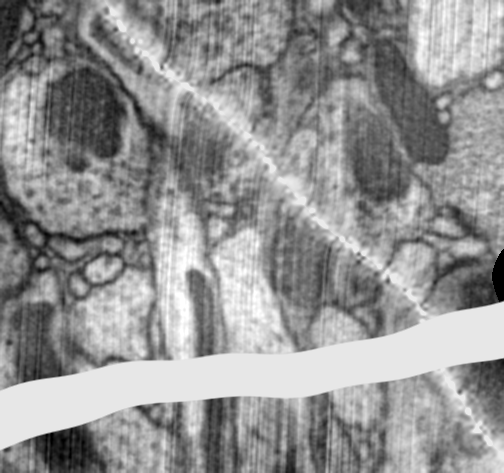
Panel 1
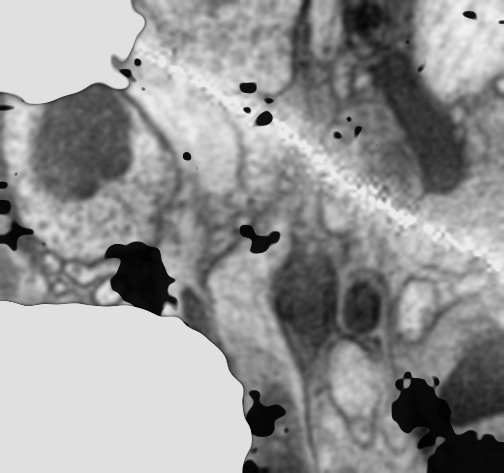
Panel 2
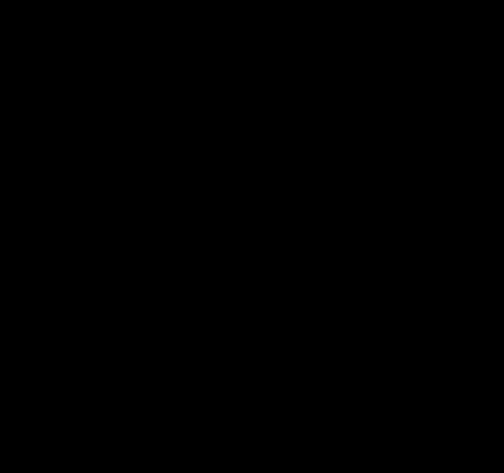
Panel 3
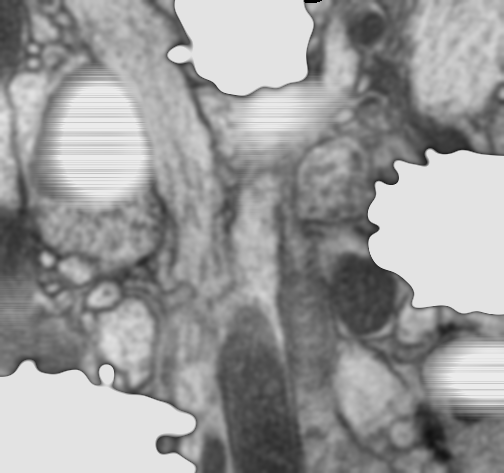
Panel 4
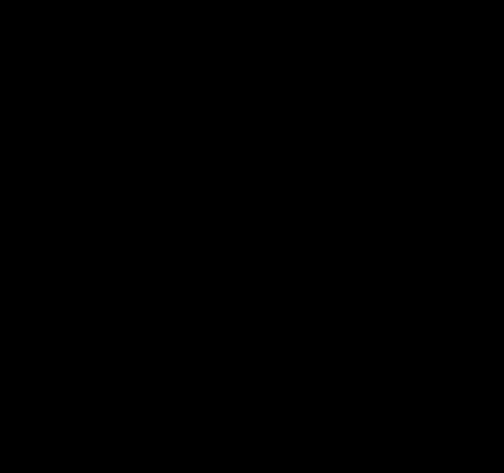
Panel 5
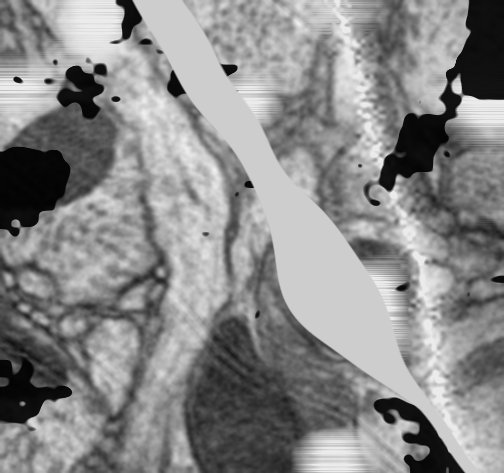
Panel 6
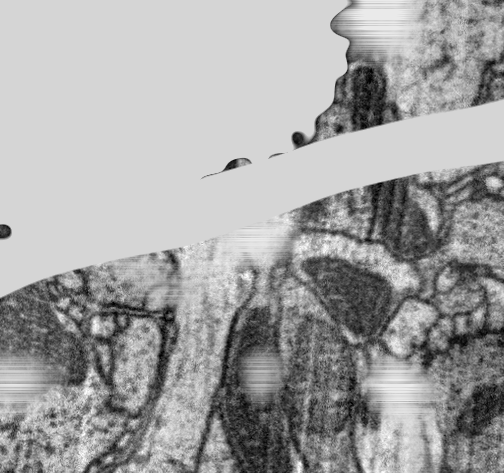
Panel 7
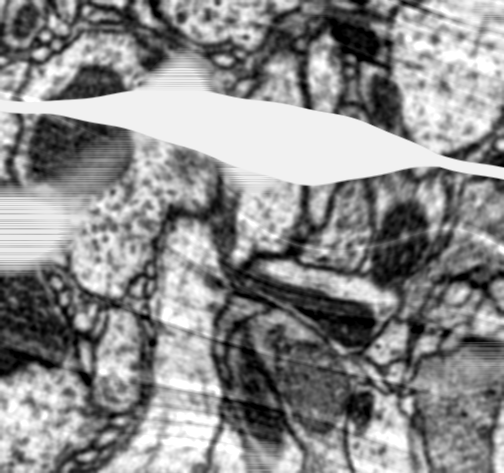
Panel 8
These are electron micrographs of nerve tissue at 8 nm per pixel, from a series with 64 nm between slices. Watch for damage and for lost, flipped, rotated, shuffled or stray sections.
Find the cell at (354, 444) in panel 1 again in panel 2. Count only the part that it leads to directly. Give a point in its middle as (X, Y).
(361, 431)

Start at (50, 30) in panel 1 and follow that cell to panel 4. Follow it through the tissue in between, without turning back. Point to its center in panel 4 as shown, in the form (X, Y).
(43, 32)

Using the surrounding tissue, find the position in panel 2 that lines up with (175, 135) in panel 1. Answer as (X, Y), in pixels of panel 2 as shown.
(188, 140)

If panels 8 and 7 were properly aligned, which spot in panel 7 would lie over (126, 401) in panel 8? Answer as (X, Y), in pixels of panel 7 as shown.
(135, 406)

